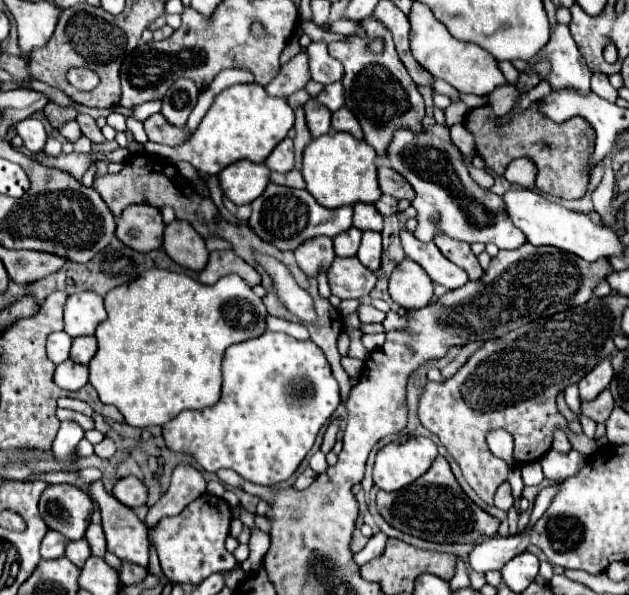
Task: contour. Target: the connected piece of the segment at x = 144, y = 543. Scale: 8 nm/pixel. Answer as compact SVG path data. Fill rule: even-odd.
M96 480L96 482L90 482L86 492L90 494L90 498L94 498L94 502L100 506L100 512L102 512L102 526L104 526L104 534L106 534L106 542L108 542L108 552L116 554L120 560L124 562L132 562L132 564L138 564L138 566L144 566L148 568L148 530L146 526L136 518L136 514L132 512L132 508L124 506L120 500L116 500L112 494L108 494L104 490L104 484L102 480Z

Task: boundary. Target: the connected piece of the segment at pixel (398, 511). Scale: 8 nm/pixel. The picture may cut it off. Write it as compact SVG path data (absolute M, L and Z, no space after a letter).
M436 456L430 470L422 474L416 482L404 486L398 492L378 492L376 496L378 514L396 530L430 540L430 542L446 542L446 544L464 544L476 542L484 536L494 536L500 520L490 516L478 504L474 504L464 490L460 488L458 480L454 478L450 464L444 456Z

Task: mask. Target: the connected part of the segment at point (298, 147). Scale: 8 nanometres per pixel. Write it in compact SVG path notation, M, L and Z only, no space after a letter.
M302 106L296 110L296 124L294 124L294 130L296 130L296 138L294 138L294 150L296 150L296 168L300 168L302 164L302 150L304 146L312 140L308 128L306 128L306 120L304 120L304 110Z

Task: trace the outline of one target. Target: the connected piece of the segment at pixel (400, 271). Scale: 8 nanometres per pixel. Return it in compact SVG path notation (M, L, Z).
M404 258L390 276L388 292L392 300L406 310L424 308L432 298L432 280L424 274L420 264Z

